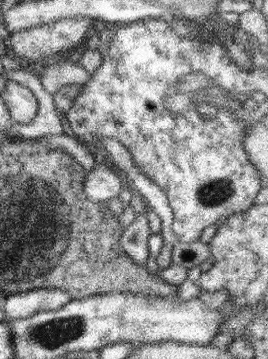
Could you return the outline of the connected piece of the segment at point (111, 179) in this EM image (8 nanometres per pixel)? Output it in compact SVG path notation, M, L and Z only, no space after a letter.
M98 159L96 166L84 179L84 194L95 202L108 202L124 189L123 177L109 164Z

